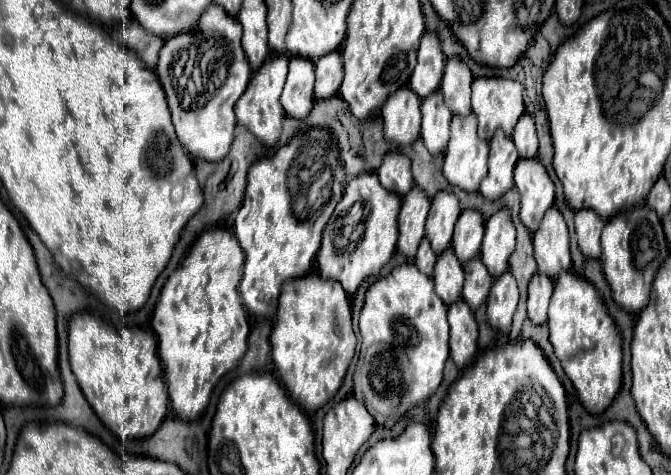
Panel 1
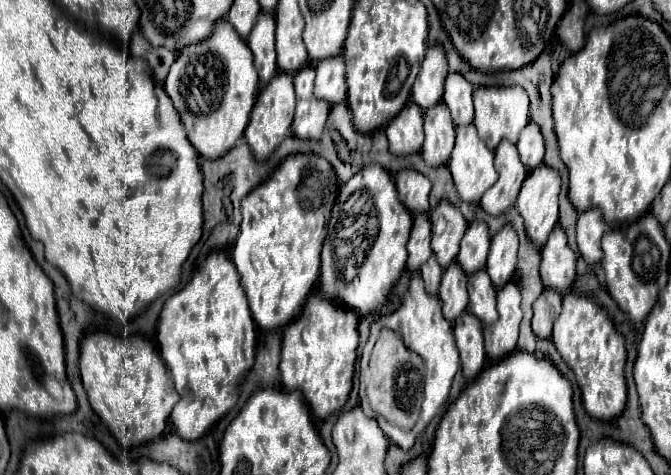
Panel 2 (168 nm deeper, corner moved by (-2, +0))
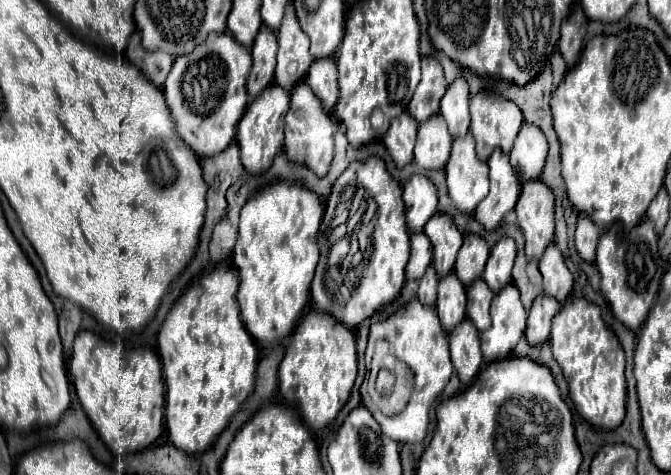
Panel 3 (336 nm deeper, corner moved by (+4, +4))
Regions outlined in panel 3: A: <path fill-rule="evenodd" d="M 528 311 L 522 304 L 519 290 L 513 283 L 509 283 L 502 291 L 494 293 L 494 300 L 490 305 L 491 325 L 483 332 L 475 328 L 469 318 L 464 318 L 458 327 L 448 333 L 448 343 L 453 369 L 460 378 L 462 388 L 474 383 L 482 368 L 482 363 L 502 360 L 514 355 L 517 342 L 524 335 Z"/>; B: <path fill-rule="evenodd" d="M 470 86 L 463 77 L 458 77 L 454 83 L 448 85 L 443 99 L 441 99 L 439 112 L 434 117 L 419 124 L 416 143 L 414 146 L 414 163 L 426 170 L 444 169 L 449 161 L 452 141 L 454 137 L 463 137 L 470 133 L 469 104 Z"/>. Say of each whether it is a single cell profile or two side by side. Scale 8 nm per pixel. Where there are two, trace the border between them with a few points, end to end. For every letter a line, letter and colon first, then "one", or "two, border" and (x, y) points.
A: two, border (480, 333), (479, 346), (482, 358), (485, 361)
B: two, border (437, 113), (444, 120), (448, 132), (453, 137)

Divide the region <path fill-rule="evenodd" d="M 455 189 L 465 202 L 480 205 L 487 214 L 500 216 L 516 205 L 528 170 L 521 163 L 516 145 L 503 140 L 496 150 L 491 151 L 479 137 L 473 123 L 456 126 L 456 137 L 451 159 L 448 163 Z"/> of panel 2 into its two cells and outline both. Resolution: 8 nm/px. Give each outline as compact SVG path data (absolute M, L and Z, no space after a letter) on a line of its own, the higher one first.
M473 123L456 126L453 153L448 168L459 198L465 202L480 205L483 193L497 180L498 175L494 168L494 151L489 150L486 142L479 137Z
M503 140L494 150L497 180L483 193L480 206L491 216L500 216L516 205L528 170L521 163L516 145Z

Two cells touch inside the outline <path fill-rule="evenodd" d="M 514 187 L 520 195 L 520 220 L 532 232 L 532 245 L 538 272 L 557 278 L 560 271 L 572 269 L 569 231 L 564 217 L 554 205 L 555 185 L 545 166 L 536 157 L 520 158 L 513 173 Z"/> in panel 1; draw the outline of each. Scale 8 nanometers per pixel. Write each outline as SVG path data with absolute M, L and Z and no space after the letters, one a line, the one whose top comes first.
M536 157L520 158L515 165L513 173L514 187L520 195L520 220L523 221L528 231L534 233L539 228L546 216L548 208L554 205L555 200L555 185L552 178L547 172L545 166L539 163Z
M551 205L537 231L532 233L538 272L557 278L560 271L572 269L568 225L557 206Z

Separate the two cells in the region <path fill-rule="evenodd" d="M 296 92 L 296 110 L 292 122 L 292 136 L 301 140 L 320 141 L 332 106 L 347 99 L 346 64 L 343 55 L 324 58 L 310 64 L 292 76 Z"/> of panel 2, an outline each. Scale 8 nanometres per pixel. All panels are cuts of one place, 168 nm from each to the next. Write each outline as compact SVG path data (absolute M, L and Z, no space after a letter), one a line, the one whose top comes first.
M343 55L324 58L313 64L316 72L314 96L336 106L347 99L346 64Z
M313 64L305 66L292 76L296 110L291 134L301 140L320 141L332 109L331 105L314 96L315 76Z

